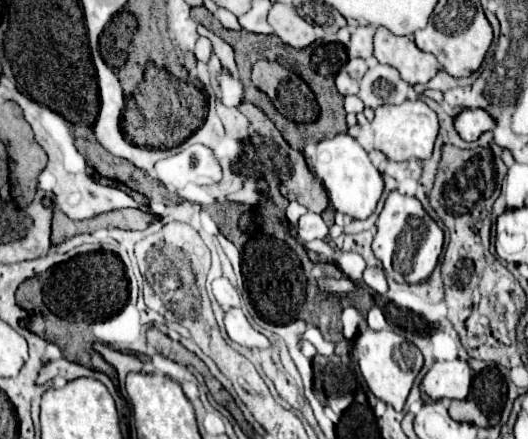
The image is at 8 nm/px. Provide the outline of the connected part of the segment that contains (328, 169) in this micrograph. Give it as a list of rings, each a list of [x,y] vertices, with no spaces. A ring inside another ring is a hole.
[[[347,133],[325,137],[317,143],[317,161],[313,165],[313,171],[317,179],[325,185],[333,207],[339,213],[349,215],[351,219],[367,219],[375,211],[377,201],[383,195],[381,173],[373,167],[367,151],[357,143],[357,139]]]

